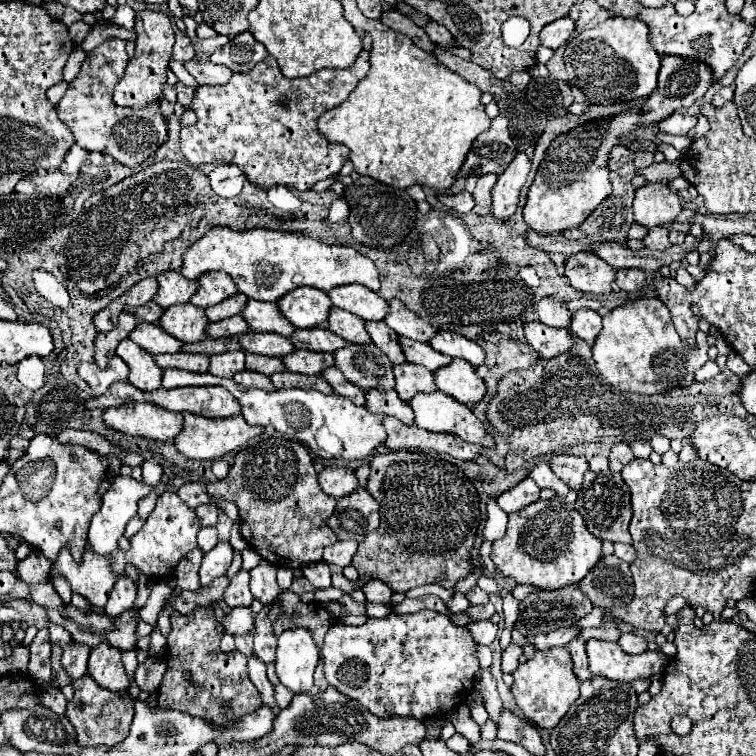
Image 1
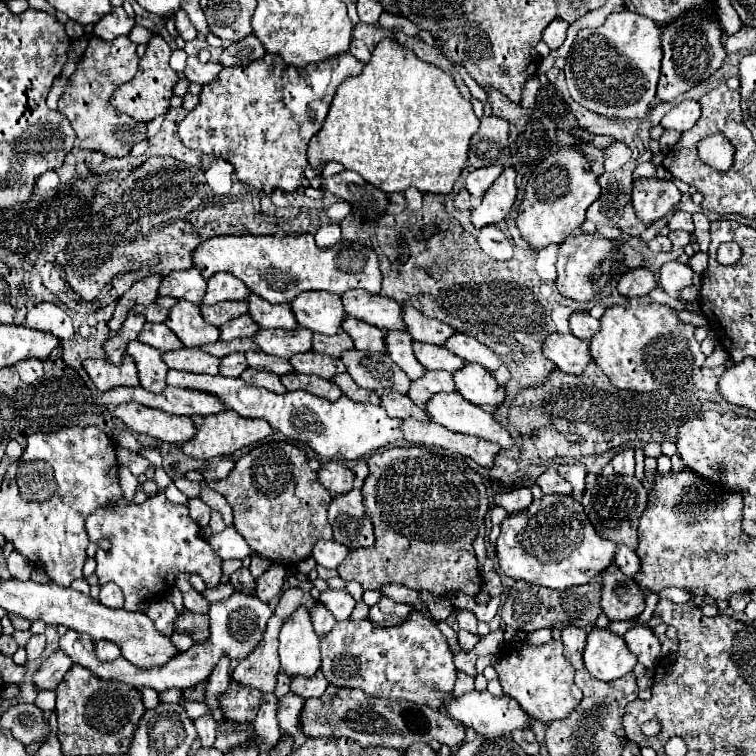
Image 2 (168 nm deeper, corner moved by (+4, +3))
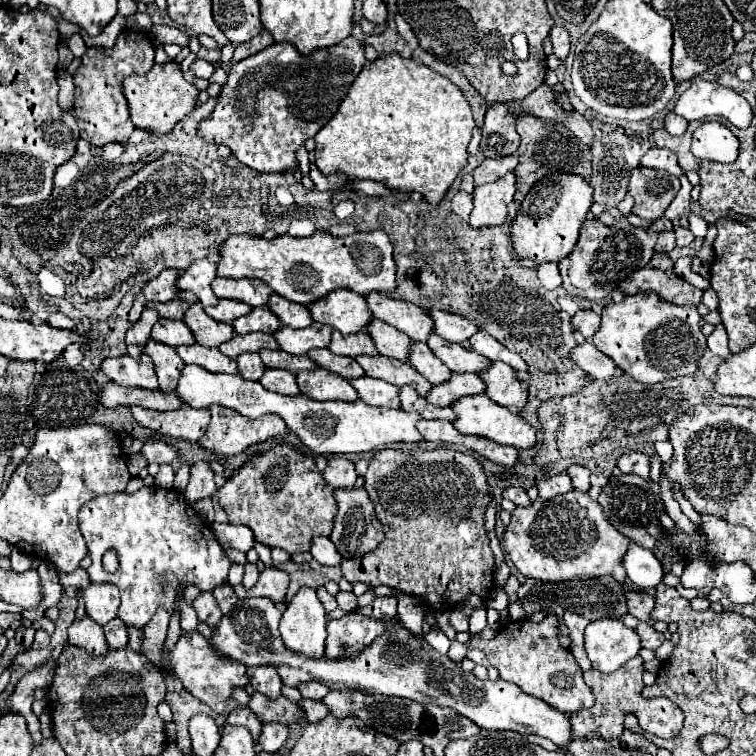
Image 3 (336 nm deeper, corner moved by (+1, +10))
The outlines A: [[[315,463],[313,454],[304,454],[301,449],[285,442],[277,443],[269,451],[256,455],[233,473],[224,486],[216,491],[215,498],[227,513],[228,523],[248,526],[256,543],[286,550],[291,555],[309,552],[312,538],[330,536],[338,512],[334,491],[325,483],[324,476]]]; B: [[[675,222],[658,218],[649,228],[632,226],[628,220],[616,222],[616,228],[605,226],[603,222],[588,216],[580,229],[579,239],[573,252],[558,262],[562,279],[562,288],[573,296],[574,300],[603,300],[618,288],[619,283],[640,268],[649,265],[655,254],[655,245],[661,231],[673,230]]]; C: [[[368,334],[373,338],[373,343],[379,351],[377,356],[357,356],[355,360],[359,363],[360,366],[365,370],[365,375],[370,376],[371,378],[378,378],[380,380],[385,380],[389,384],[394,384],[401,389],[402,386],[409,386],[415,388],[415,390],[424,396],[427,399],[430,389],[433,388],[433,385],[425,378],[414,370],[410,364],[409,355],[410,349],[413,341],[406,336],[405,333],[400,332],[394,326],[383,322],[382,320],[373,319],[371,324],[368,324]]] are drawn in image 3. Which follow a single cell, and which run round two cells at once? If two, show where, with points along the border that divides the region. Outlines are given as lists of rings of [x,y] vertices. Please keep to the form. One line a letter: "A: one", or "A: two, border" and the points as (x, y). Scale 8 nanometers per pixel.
A: one
B: one
C: two, border (379, 355), (387, 355), (409, 363)

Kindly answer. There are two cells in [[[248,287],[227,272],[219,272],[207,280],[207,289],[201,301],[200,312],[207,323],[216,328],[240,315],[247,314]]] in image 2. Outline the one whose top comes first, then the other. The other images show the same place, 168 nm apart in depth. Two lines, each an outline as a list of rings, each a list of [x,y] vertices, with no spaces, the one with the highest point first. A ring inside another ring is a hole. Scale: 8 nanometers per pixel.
[[[219,272],[207,280],[207,289],[201,304],[214,305],[221,301],[247,300],[250,292],[248,287],[234,275]]]
[[[247,300],[221,301],[221,303],[216,303],[214,305],[201,304],[200,312],[207,323],[211,323],[216,328],[219,328],[224,325],[224,323],[240,317],[240,315],[247,314],[248,307]]]

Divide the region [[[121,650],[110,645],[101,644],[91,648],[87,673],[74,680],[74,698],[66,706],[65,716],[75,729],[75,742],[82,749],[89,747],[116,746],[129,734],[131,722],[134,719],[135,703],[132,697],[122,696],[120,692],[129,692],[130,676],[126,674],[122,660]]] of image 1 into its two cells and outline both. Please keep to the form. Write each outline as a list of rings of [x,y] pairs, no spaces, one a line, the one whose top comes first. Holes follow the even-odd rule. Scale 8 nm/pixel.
[[[101,644],[91,648],[87,663],[87,674],[94,678],[99,686],[116,693],[129,692],[132,684],[130,676],[124,670],[120,655],[121,650]]]
[[[87,673],[82,678],[74,680],[71,685],[74,688],[74,698],[68,702],[65,716],[71,726],[74,726],[75,742],[78,746],[82,749],[97,746],[112,747],[126,739],[135,713],[132,697],[122,696],[99,686]]]

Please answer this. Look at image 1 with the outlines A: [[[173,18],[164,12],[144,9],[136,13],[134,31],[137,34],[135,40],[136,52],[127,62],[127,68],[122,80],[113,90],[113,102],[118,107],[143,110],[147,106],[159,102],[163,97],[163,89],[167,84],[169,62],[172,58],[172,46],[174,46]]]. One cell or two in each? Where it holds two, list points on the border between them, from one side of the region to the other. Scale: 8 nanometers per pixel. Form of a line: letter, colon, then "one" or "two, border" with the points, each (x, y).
A: one

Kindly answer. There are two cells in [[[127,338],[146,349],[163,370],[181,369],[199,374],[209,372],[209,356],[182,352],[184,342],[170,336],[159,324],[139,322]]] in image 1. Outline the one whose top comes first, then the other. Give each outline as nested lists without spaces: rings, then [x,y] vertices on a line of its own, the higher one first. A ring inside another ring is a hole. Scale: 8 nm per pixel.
[[[139,322],[127,338],[146,349],[152,357],[157,354],[178,353],[184,347],[184,342],[170,336],[159,324]]]
[[[180,351],[178,353],[157,354],[153,358],[163,370],[181,369],[199,374],[209,372],[210,358],[206,354]]]

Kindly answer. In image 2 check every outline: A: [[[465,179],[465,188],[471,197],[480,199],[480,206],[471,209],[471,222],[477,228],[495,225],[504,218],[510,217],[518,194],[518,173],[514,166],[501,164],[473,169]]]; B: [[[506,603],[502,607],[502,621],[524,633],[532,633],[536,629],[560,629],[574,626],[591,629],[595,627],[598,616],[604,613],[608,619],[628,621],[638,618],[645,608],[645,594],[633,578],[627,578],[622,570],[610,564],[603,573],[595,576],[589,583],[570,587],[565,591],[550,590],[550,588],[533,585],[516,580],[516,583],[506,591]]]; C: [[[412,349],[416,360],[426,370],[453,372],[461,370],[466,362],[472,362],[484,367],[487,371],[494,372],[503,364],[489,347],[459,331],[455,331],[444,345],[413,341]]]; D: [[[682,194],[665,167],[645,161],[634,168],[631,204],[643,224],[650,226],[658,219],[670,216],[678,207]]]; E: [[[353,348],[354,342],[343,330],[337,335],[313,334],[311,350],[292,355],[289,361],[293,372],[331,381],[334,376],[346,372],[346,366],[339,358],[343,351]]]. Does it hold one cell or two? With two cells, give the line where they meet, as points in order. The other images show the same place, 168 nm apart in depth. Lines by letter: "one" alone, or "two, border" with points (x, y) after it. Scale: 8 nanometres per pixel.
A: two, border (505, 166), (481, 197), (481, 200)
B: two, border (599, 576), (600, 596), (598, 604), (602, 611)
C: two, border (442, 346), (445, 346), (451, 352), (467, 361)
D: two, border (670, 178), (650, 176), (633, 180)
E: two, border (310, 350), (330, 354), (338, 358)

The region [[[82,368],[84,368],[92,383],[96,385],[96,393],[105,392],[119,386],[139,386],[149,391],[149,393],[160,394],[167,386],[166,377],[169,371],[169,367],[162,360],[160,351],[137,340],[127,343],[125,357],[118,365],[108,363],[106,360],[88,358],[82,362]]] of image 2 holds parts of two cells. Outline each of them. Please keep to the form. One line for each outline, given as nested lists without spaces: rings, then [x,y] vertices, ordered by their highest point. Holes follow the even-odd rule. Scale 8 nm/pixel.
[[[133,340],[127,343],[125,355],[129,355],[134,360],[139,387],[154,394],[160,394],[166,388],[169,367],[162,360],[160,351],[151,345]]]
[[[125,355],[118,365],[108,363],[106,360],[88,358],[82,362],[82,368],[96,385],[96,393],[119,386],[139,386],[137,369],[129,355]]]

